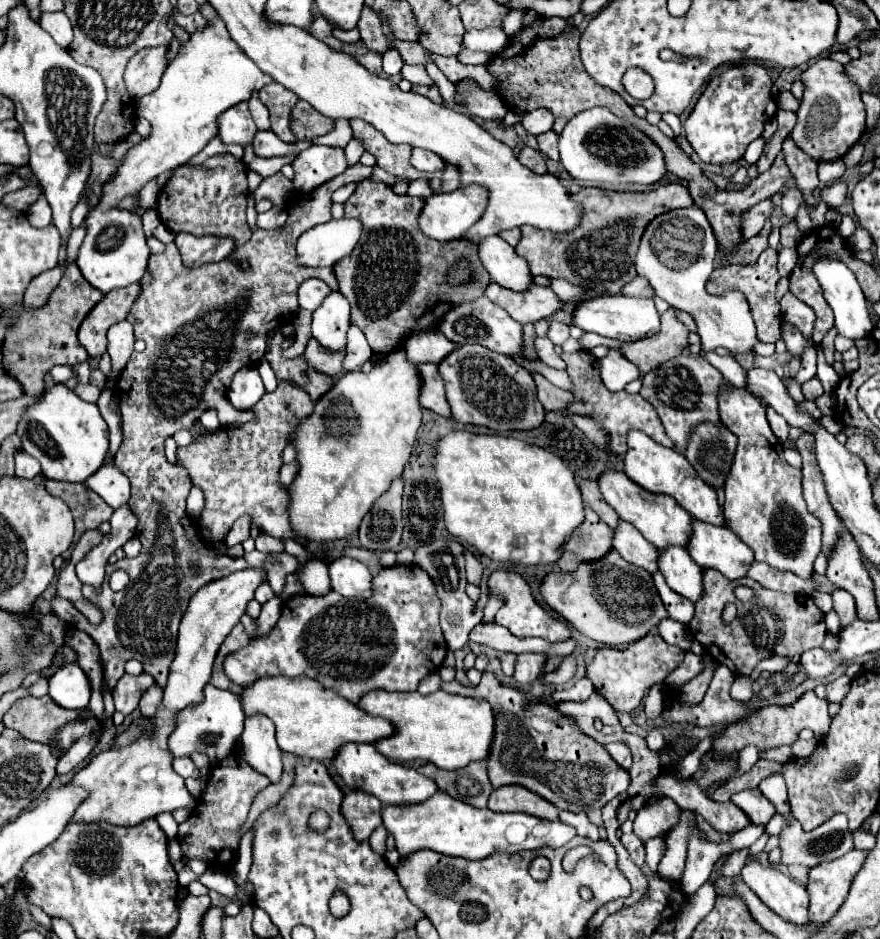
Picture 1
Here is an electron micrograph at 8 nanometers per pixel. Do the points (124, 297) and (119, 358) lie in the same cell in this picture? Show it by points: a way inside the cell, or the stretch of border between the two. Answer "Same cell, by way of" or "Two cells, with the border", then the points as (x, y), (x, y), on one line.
Two cells, with the border (106, 353), (107, 330), (109, 330), (109, 328), (113, 326), (113, 324), (117, 324), (117, 322), (121, 322), (126, 319)

